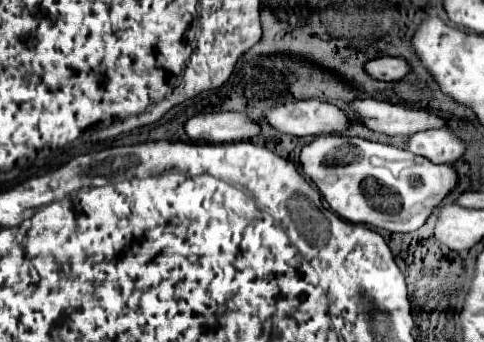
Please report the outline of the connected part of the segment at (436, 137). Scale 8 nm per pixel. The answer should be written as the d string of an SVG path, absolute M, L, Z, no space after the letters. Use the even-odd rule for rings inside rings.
M427 129L407 137L407 149L415 155L423 155L433 163L457 161L465 145L449 129Z

